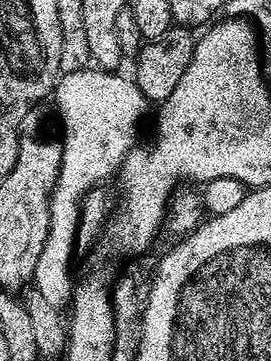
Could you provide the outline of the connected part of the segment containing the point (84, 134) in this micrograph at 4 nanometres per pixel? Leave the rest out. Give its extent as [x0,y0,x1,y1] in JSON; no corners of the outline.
[31,66,147,310]

